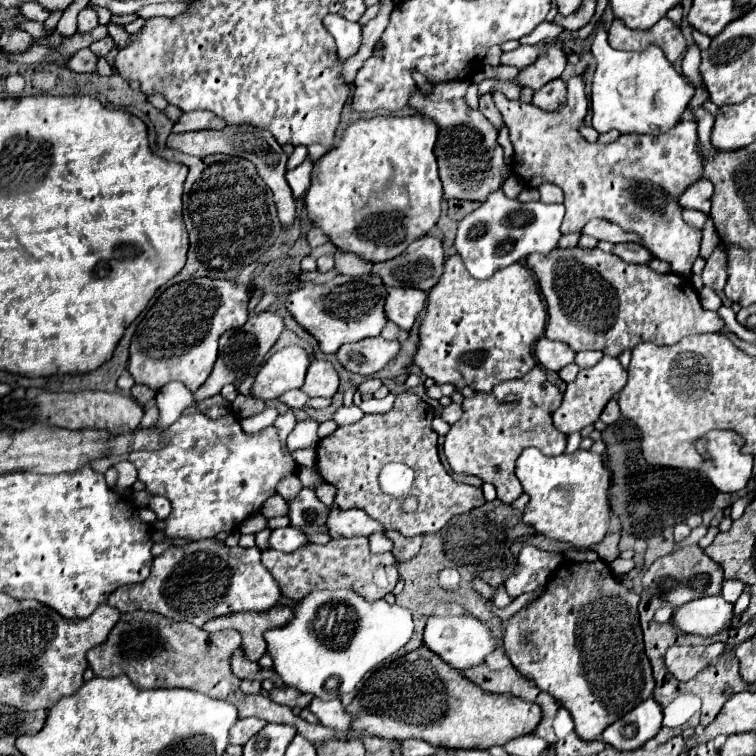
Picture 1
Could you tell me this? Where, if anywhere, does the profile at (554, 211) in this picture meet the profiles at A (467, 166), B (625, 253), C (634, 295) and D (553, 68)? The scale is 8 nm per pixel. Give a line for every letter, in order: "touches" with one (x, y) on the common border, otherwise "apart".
A: touches (491, 193)
B: apart
C: touches (539, 253)
D: apart

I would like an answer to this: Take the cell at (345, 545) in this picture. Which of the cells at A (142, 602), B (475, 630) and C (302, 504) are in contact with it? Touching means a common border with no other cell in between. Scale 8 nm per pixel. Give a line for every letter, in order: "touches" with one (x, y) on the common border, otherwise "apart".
A: touches (270, 574)
B: apart
C: apart

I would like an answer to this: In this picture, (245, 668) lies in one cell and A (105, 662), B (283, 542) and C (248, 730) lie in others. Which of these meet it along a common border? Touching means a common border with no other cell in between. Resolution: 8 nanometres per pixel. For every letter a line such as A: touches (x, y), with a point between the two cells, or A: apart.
A: touches (231, 668)
B: apart
C: apart

